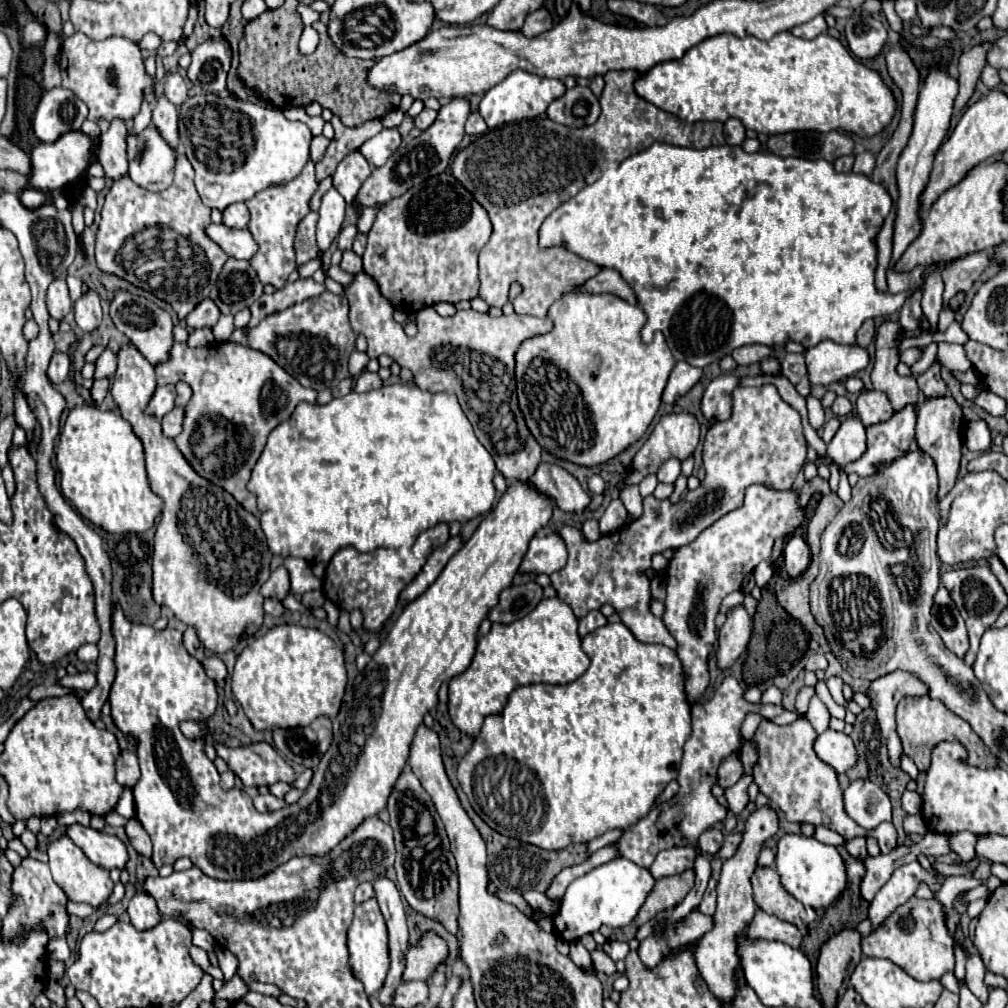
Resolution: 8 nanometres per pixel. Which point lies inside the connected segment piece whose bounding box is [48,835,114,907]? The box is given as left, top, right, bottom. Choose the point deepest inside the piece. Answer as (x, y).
(83, 882)

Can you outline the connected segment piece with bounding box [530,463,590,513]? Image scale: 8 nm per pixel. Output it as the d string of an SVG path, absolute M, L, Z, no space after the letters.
M540 463L530 479L532 487L546 493L562 511L582 513L590 503L590 495L580 487L578 479L554 463Z

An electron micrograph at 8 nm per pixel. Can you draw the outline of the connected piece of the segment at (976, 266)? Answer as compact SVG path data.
M968 253L964 257L958 257L954 261L948 261L948 265L942 269L944 279L944 303L948 303L958 291L970 291L972 285L980 279L988 265L986 253Z

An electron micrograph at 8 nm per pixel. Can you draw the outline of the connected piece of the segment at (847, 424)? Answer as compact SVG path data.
M848 417L842 421L838 433L827 445L827 454L840 467L860 459L866 451L866 429L858 417Z

